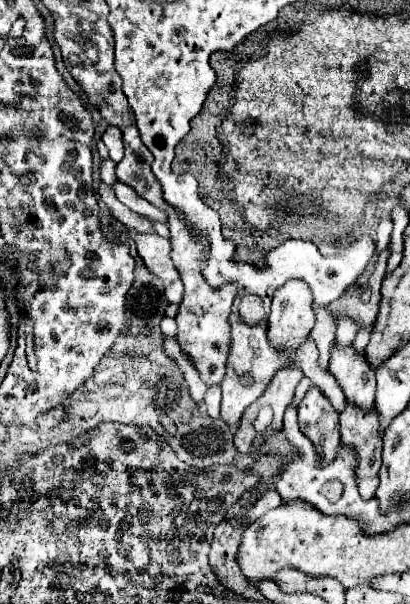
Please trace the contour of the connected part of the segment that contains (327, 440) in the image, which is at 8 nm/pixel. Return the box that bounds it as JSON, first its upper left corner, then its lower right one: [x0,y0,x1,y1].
[299,388,339,464]

